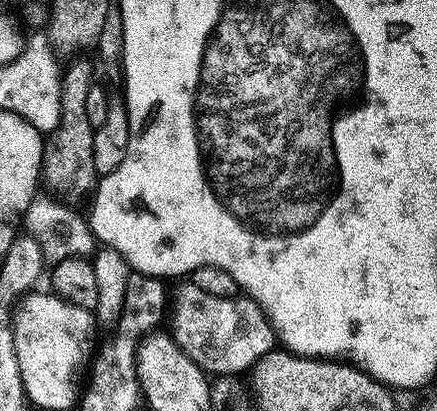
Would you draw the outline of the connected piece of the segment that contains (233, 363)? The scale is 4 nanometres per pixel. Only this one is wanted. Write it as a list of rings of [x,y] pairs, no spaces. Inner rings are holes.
[[[186,280],[182,284],[183,286],[172,294],[174,319],[171,320],[169,329],[176,345],[207,375],[245,375],[253,371],[255,364],[269,350],[275,349],[274,330],[266,318],[265,310],[260,309],[253,298],[208,296],[208,292],[200,292],[200,288],[196,288],[192,281]]]

